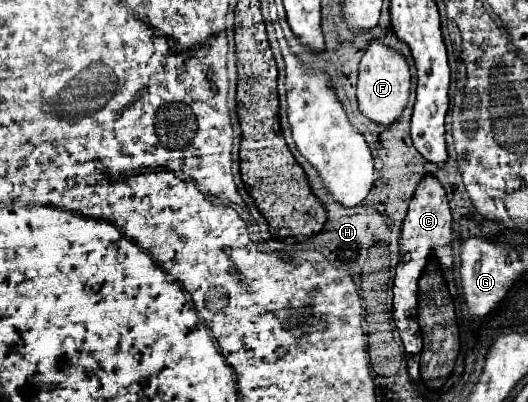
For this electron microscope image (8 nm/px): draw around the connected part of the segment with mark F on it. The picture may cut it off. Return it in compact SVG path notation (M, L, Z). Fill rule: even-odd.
M371 40L359 64L359 82L357 82L359 110L377 124L391 124L401 116L407 104L409 86L411 86L411 74L403 54L389 48L381 40Z

